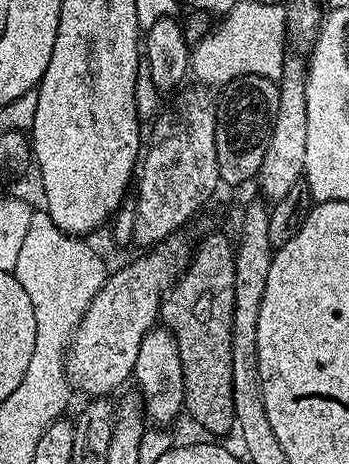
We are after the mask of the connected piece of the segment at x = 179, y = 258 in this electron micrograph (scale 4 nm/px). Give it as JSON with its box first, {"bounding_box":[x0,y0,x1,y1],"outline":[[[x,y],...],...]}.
{"bounding_box":[64,234,192,397],"outline":[[[175,234],[138,255],[142,256],[136,257],[131,264],[124,265],[119,272],[111,271],[107,275],[106,283],[102,285],[102,289],[96,294],[96,298],[82,315],[82,321],[72,333],[64,357],[66,379],[69,380],[71,389],[78,391],[79,388],[80,391],[87,392],[87,397],[109,397],[119,391],[117,388],[126,379],[129,381],[133,377],[140,346],[146,335],[159,323],[164,297],[185,272],[191,261],[192,248],[191,245],[186,245],[182,234]]]}

